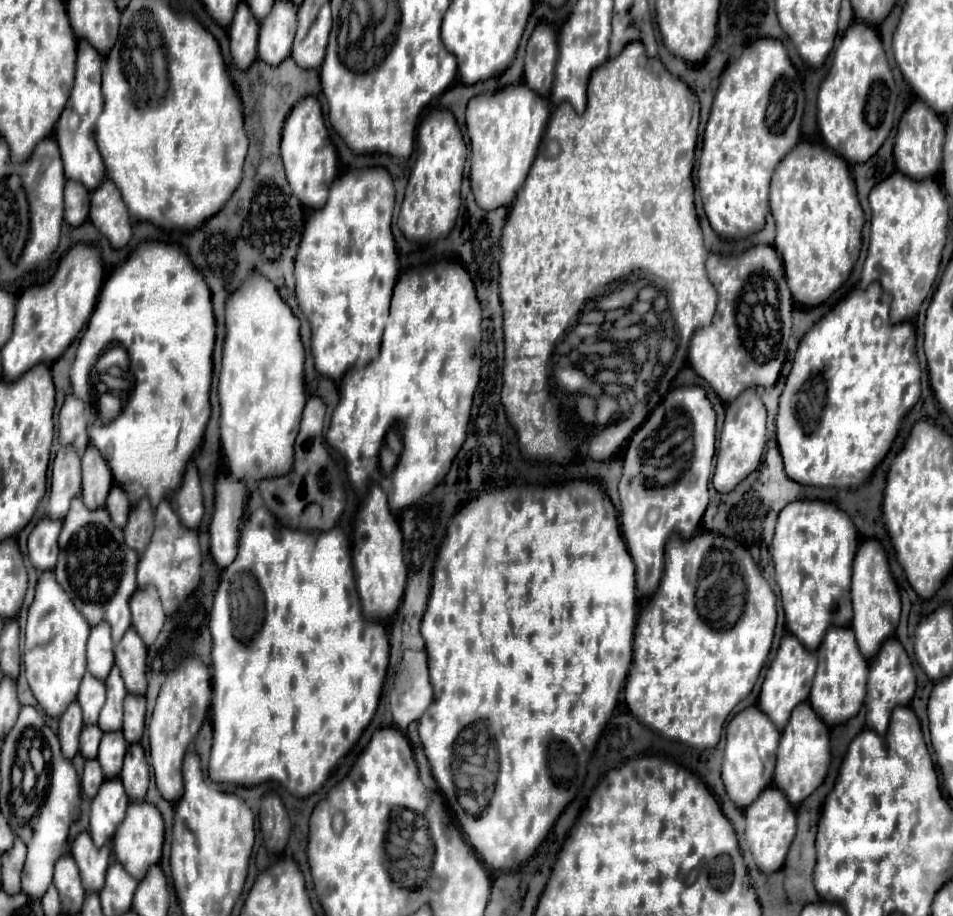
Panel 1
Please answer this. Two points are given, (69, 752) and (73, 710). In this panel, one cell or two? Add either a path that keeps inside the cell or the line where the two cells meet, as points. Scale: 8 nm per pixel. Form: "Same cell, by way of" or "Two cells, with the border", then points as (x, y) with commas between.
Same cell, by way of (72, 732)

